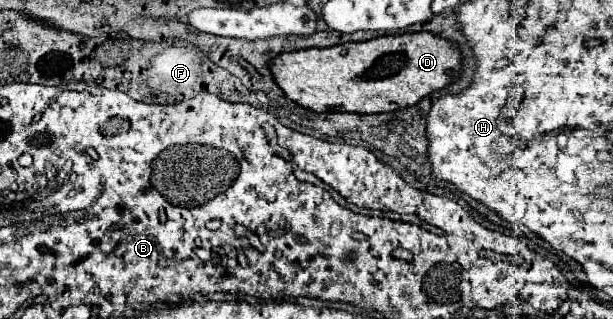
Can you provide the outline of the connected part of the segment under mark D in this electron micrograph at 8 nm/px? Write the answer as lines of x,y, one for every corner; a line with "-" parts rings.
430,32
416,34
392,34
380,36
366,42
346,42
328,48
308,48
296,52
282,52
268,62
274,82
280,90
312,112
356,112
356,114
378,114
406,108
422,100
434,90
448,86
460,70
460,52
452,42
434,36

